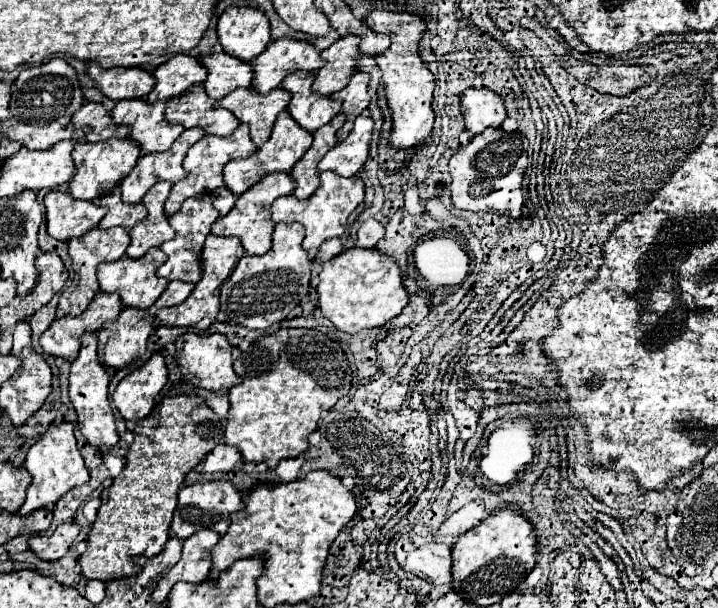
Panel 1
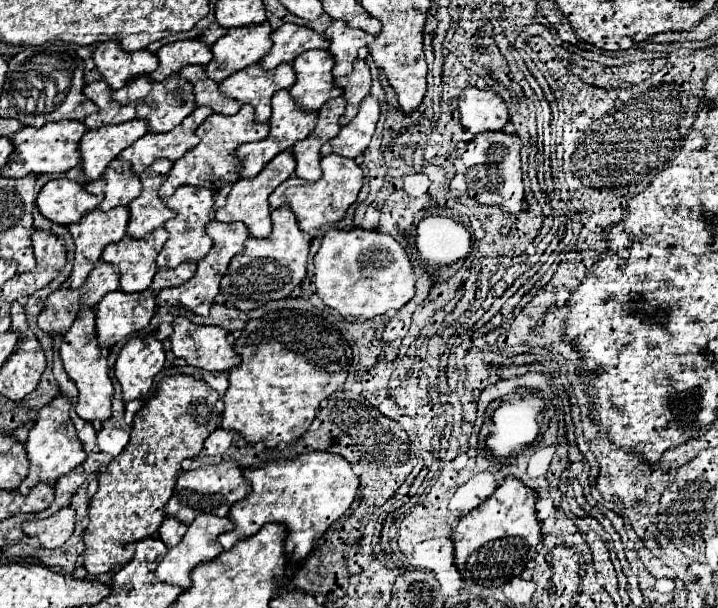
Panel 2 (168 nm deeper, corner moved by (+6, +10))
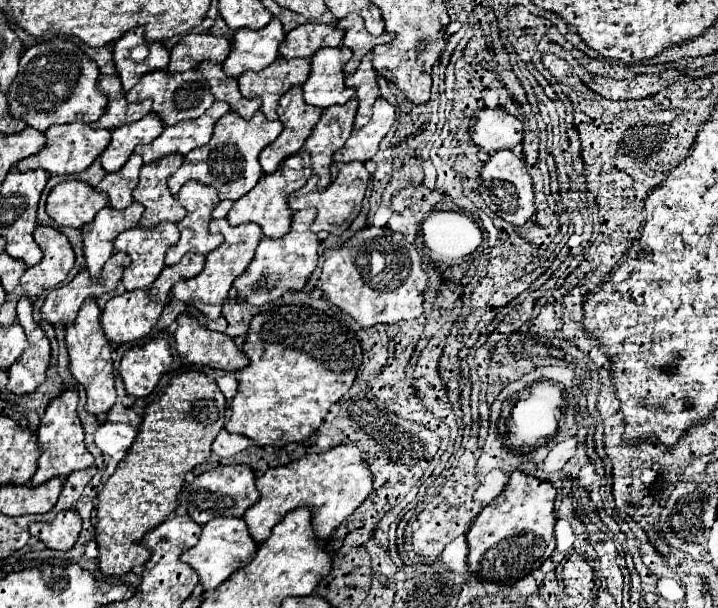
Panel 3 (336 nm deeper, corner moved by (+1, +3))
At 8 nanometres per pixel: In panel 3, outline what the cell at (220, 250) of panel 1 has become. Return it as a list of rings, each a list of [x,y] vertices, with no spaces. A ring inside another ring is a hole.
[[[213,219],[209,223],[209,229],[211,229],[211,233],[221,233],[225,237],[225,243],[221,247],[217,247],[215,251],[211,251],[211,255],[207,255],[205,267],[197,277],[175,283],[175,287],[171,291],[171,297],[175,297],[181,303],[193,305],[207,319],[217,319],[221,315],[221,305],[227,299],[227,293],[229,293],[235,277],[239,277],[249,267],[249,263],[253,259],[253,253],[255,253],[259,241],[263,239],[263,233],[259,231],[259,227],[255,223],[245,223],[245,225],[239,225],[239,227],[231,227],[225,219]]]

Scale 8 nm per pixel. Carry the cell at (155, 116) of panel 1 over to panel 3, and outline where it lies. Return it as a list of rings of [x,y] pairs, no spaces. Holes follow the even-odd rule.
[[[155,71],[155,73],[147,73],[139,79],[139,83],[125,93],[125,99],[129,103],[139,103],[143,99],[151,99],[153,101],[153,113],[159,115],[159,119],[163,121],[163,125],[177,125],[179,121],[193,121],[199,119],[211,105],[213,105],[213,95],[207,87],[207,81],[203,79],[203,75],[199,75],[197,71],[185,71],[179,75],[167,75],[165,71]]]

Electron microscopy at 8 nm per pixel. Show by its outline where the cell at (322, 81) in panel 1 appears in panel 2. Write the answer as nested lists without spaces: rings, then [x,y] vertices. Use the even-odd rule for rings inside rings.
[[[334,20],[326,30],[326,38],[330,40],[330,54],[336,60],[332,70],[336,78],[350,74],[352,62],[358,58],[358,50],[374,40],[372,34],[358,28],[350,28],[344,20]]]

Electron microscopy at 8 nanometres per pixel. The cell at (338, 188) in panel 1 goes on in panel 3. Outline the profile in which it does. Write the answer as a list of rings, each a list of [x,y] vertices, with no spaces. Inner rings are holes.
[[[359,161],[333,163],[331,165],[331,185],[325,189],[317,189],[317,177],[311,177],[299,191],[289,195],[289,209],[297,211],[297,209],[305,209],[305,207],[315,207],[317,217],[311,225],[311,231],[313,233],[317,233],[317,231],[341,233],[357,217],[363,195],[367,191],[367,185],[369,185],[369,173],[363,163],[359,163]]]

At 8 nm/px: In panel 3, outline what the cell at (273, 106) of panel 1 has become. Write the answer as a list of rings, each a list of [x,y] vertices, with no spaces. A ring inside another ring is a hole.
[[[277,59],[261,71],[243,73],[237,83],[239,91],[247,99],[261,99],[263,115],[273,121],[277,119],[279,97],[295,85],[303,85],[309,75],[309,59]]]

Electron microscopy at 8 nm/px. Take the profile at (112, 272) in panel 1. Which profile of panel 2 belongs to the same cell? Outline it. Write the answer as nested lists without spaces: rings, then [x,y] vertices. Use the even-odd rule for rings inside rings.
[[[156,228],[142,240],[124,236],[120,242],[108,244],[104,248],[102,260],[118,264],[120,288],[124,292],[142,292],[152,284],[152,278],[158,270],[156,256],[166,240],[168,232],[164,228]]]

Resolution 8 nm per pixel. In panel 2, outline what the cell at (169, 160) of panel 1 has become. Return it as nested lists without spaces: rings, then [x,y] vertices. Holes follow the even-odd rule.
[[[198,106],[178,128],[172,128],[166,134],[148,132],[140,140],[136,140],[132,146],[122,150],[118,158],[130,162],[136,174],[144,172],[156,158],[178,160],[200,142],[196,136],[196,128],[208,116],[210,116],[210,108]]]

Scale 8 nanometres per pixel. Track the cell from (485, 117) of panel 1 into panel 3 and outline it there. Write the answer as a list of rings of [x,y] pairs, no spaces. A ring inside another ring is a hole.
[[[483,107],[475,111],[475,117],[469,127],[473,143],[487,153],[499,149],[513,149],[523,141],[523,125],[503,107]]]

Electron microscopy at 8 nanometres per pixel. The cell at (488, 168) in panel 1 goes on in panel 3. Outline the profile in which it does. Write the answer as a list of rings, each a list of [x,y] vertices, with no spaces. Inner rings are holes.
[[[501,149],[489,155],[489,161],[483,163],[479,175],[479,195],[485,199],[487,207],[505,219],[511,225],[523,225],[535,213],[533,203],[533,185],[525,169],[525,159],[515,155],[511,149]]]

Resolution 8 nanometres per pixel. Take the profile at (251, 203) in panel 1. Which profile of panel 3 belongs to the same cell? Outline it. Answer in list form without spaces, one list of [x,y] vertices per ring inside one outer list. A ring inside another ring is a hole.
[[[299,151],[295,155],[291,155],[291,159],[287,159],[275,173],[271,175],[263,175],[259,179],[259,183],[241,199],[237,199],[227,215],[227,221],[231,225],[241,225],[241,223],[257,223],[263,231],[265,237],[269,239],[279,239],[283,235],[287,235],[289,231],[289,223],[291,223],[291,215],[293,211],[287,207],[287,197],[297,191],[299,187],[305,185],[305,181],[311,177],[311,159],[305,151]]]

